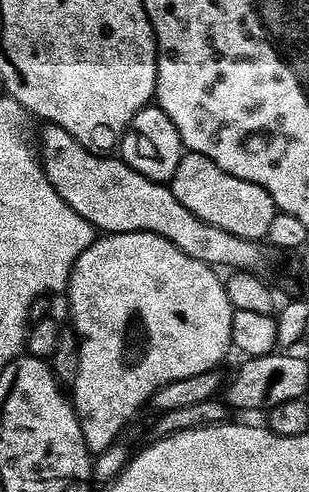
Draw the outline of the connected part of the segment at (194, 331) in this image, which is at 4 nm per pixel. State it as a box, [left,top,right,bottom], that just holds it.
[67,232,233,456]

